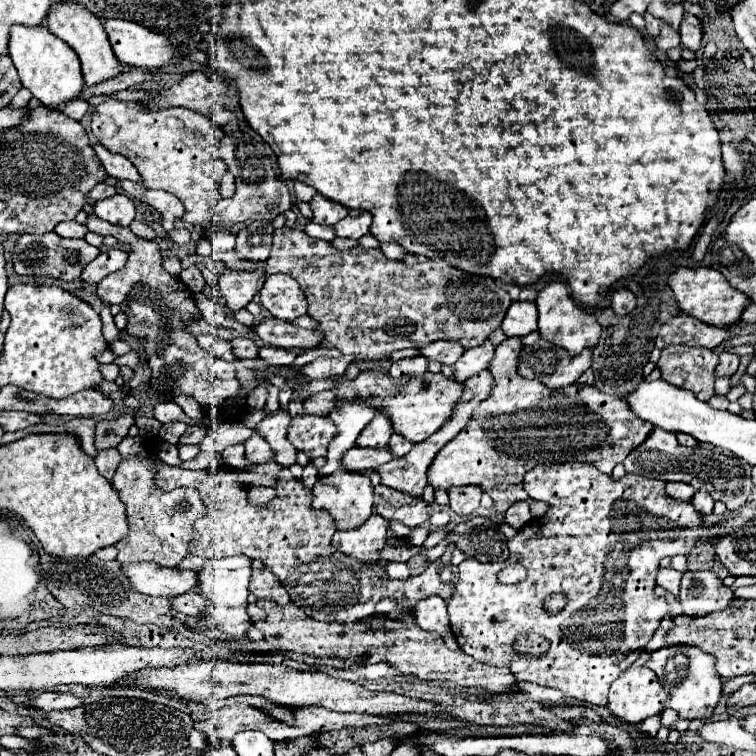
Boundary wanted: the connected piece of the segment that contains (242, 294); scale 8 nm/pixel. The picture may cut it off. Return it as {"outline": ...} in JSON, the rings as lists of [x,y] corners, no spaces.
{"outline":[[[226,270],[224,276],[220,276],[220,290],[222,290],[222,298],[226,302],[226,306],[232,312],[244,310],[248,306],[248,302],[254,298],[256,290],[258,290],[258,282],[264,276],[264,270],[256,270],[256,272],[232,272]]]}

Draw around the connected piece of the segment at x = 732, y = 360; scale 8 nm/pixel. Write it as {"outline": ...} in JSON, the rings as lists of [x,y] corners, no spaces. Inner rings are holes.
{"outline":[[[722,352],[720,354],[720,362],[718,362],[718,370],[716,370],[716,378],[722,378],[722,376],[730,378],[730,376],[734,376],[736,370],[738,370],[738,364],[740,364],[740,358],[736,354]]]}

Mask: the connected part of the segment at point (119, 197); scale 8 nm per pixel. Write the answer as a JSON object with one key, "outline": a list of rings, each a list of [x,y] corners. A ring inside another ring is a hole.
{"outline":[[[116,194],[112,198],[98,200],[94,204],[94,212],[98,218],[102,218],[110,224],[116,224],[116,226],[130,226],[130,222],[136,216],[134,202],[126,194]]]}

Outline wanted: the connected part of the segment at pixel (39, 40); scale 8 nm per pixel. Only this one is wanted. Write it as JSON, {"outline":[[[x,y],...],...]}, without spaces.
{"outline":[[[12,26],[10,30],[10,58],[20,74],[22,86],[46,108],[60,110],[64,104],[76,100],[84,90],[84,78],[76,52],[60,38],[56,38],[46,26],[26,28]]]}

